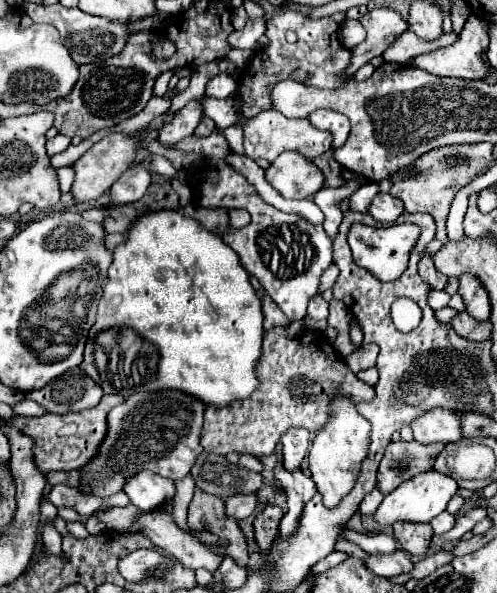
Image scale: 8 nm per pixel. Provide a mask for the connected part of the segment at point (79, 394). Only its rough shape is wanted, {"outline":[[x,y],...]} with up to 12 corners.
{"outline":[[75,367],[25,393],[49,413],[95,407],[103,391]]}

